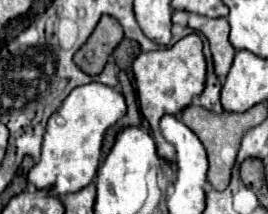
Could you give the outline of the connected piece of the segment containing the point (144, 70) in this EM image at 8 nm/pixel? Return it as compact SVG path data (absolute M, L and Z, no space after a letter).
M192 33L168 49L140 53L132 63L132 71L134 71L134 79L136 79L140 111L146 117L146 121L150 123L150 129L154 133L158 157L162 161L170 161L172 145L162 137L158 123L160 123L162 115L180 113L202 93L204 79L206 79L206 59L202 53L202 41L196 33Z

